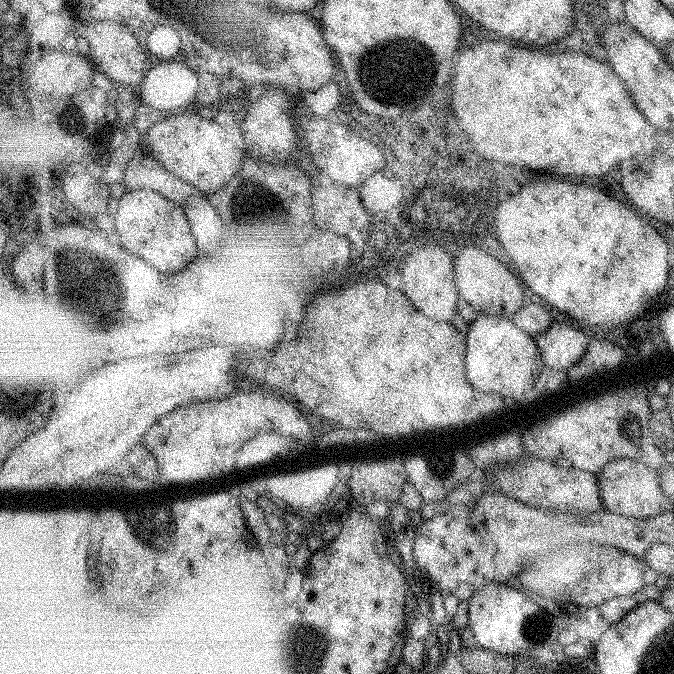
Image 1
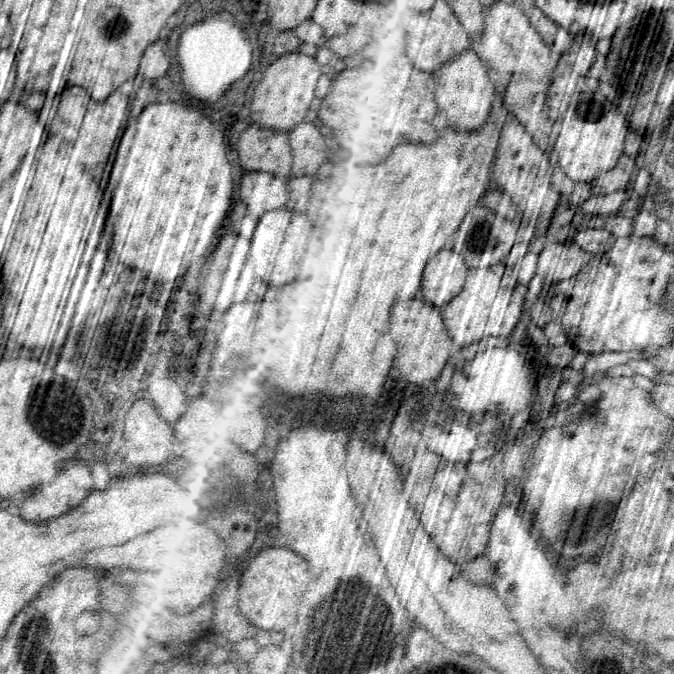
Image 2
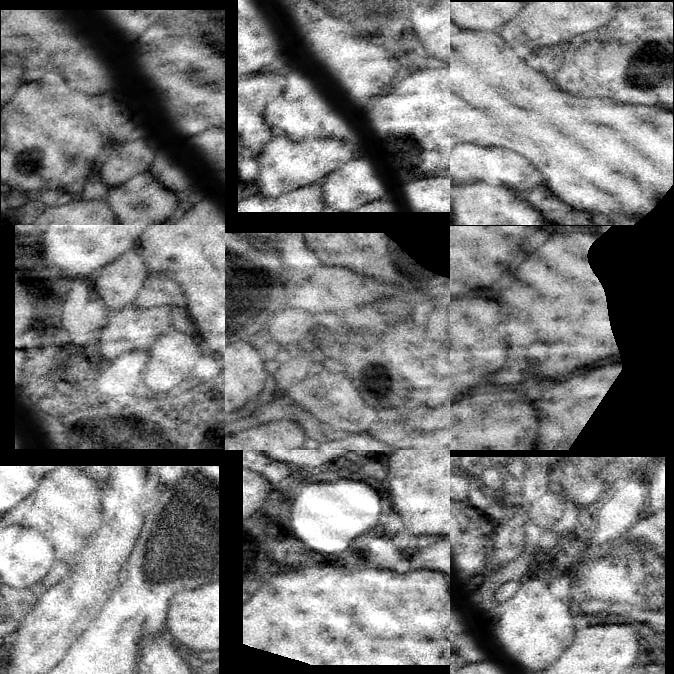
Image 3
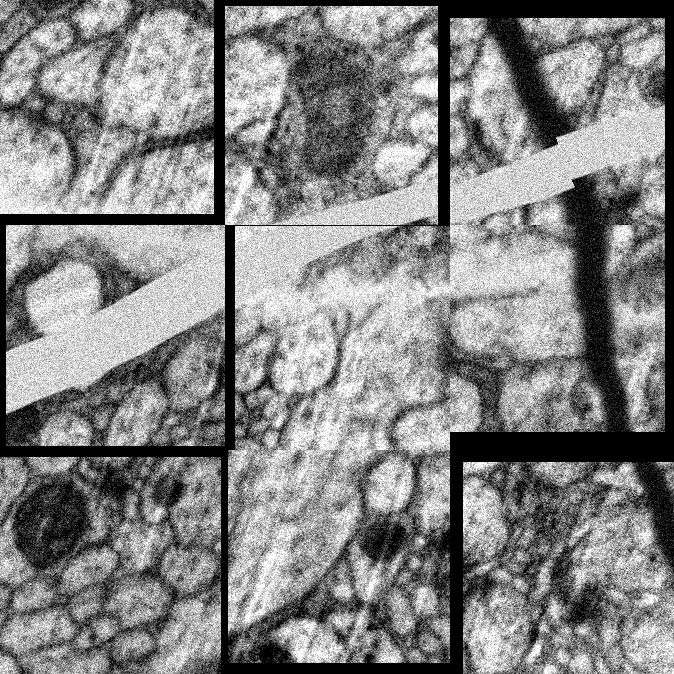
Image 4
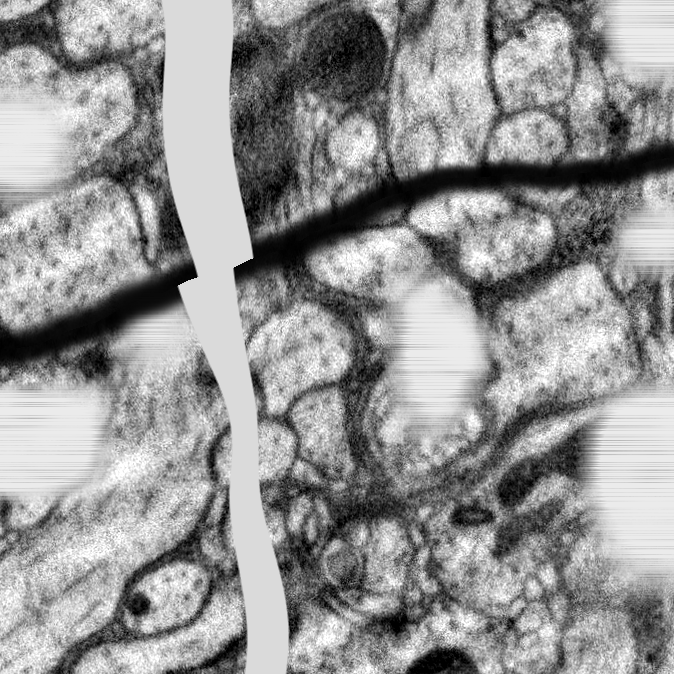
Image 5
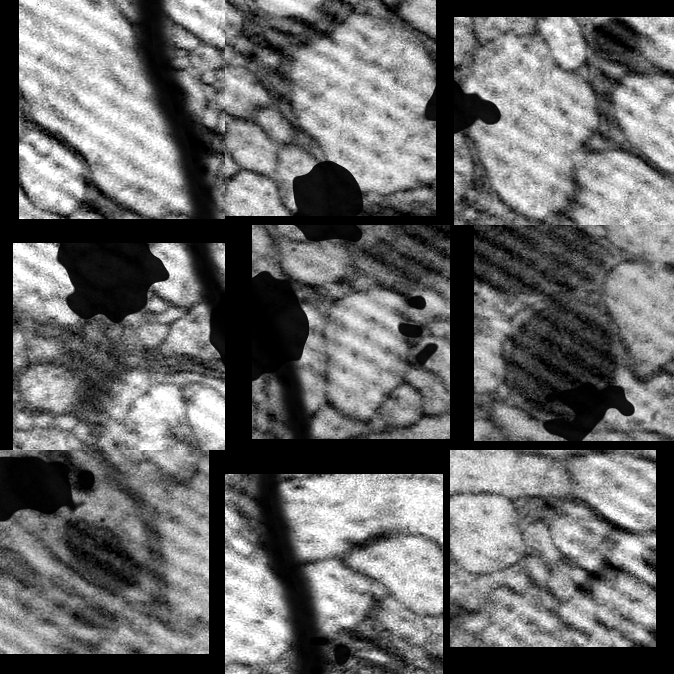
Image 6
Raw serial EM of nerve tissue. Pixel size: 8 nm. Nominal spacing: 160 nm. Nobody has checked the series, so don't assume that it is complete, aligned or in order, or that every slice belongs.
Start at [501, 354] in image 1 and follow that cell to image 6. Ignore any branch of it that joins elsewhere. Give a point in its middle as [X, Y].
[251, 198]

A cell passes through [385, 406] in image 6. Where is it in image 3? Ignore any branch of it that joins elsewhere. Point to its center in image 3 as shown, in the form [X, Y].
[116, 283]

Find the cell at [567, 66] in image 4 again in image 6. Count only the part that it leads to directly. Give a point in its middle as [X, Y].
[482, 532]

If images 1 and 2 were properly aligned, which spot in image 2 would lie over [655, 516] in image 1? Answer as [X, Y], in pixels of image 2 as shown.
[453, 22]

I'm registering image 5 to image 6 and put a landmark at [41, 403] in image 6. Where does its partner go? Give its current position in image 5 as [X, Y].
[407, 578]

